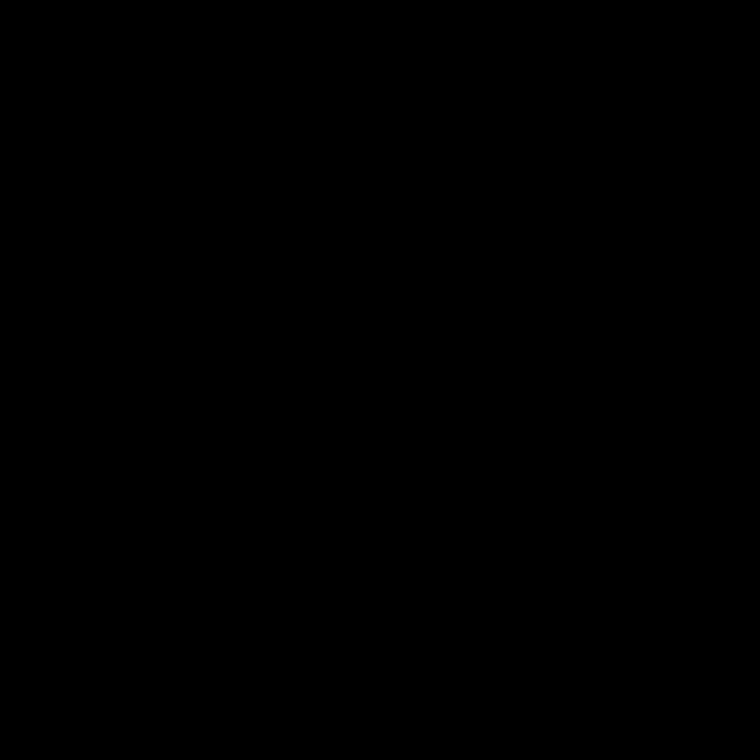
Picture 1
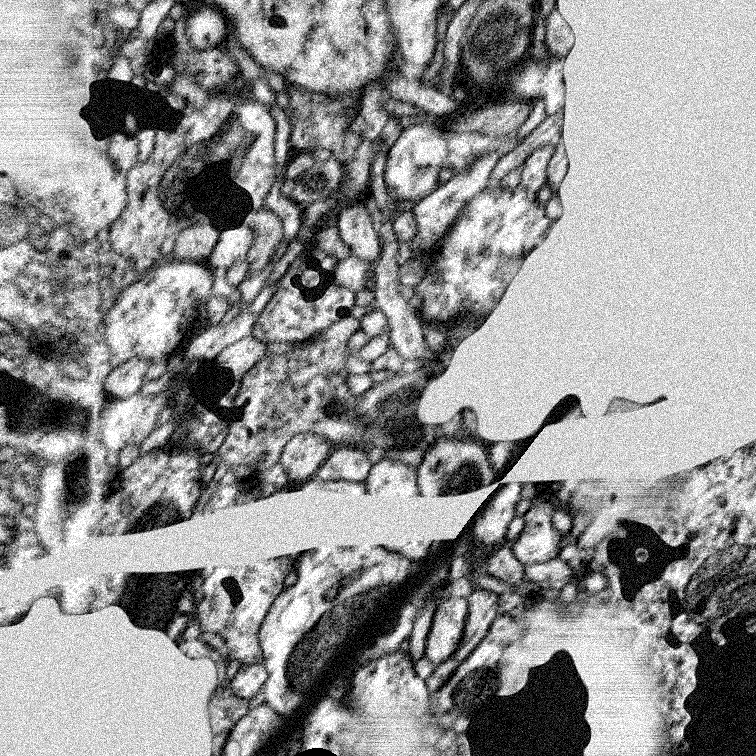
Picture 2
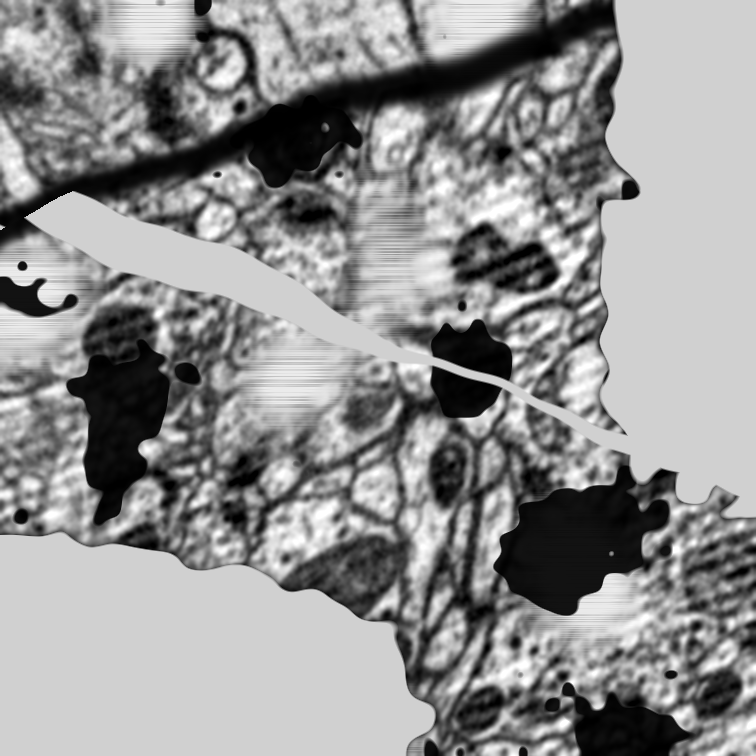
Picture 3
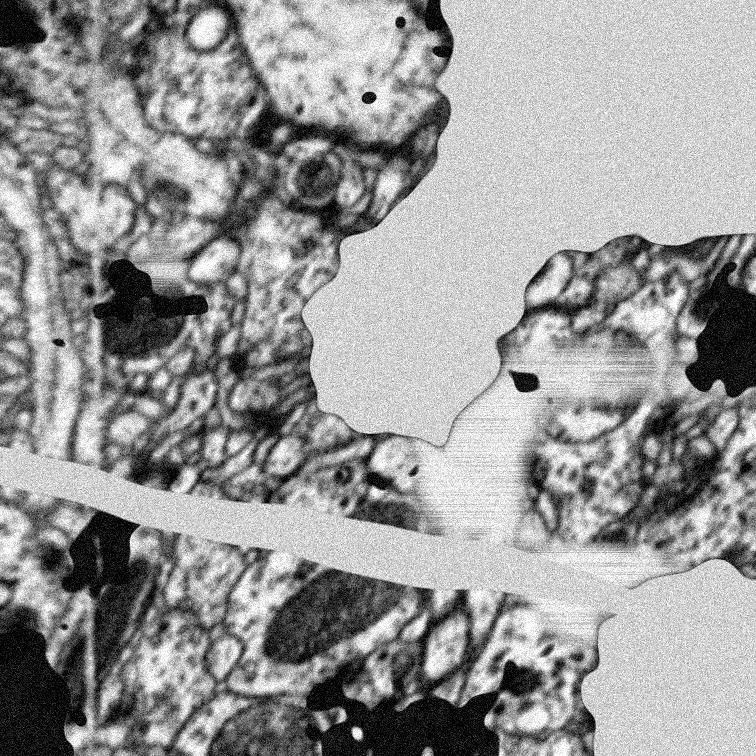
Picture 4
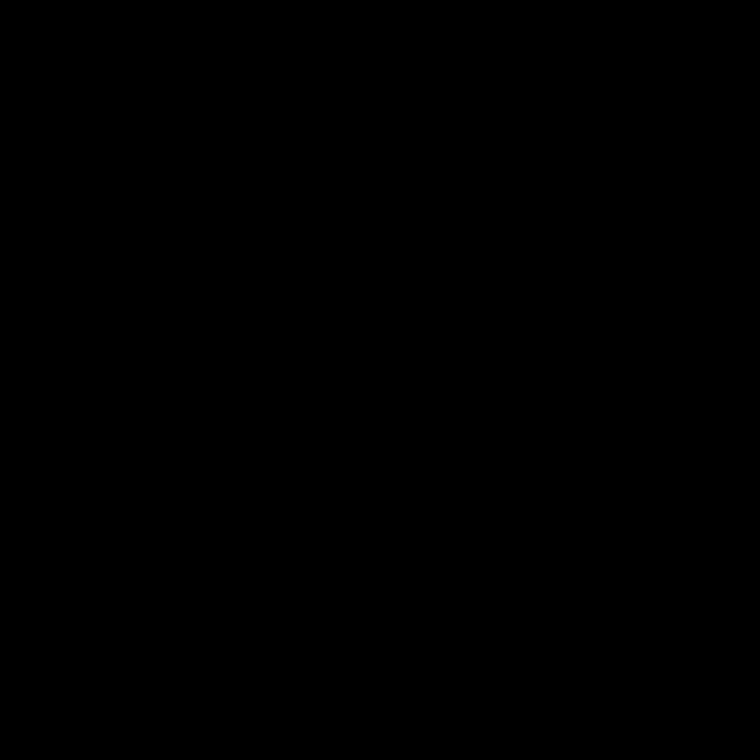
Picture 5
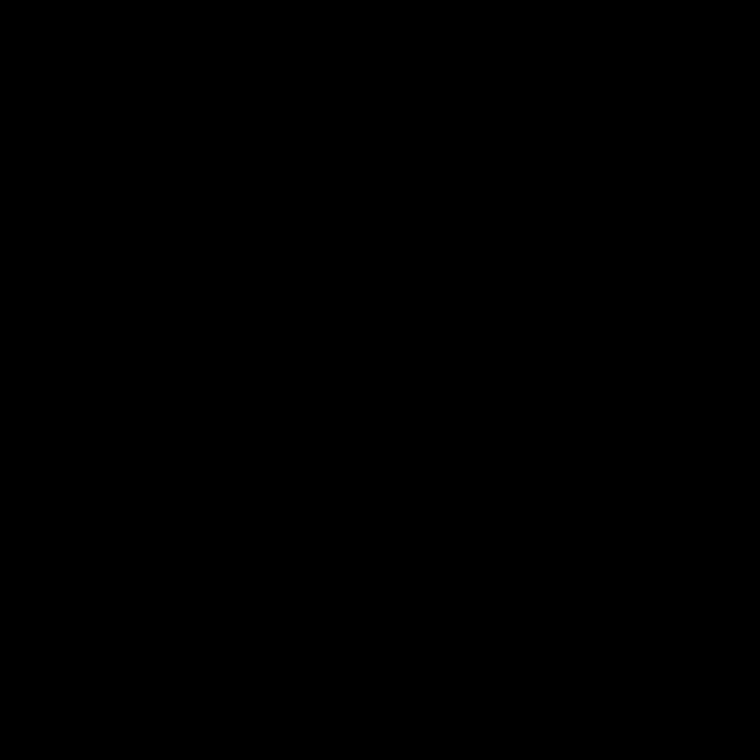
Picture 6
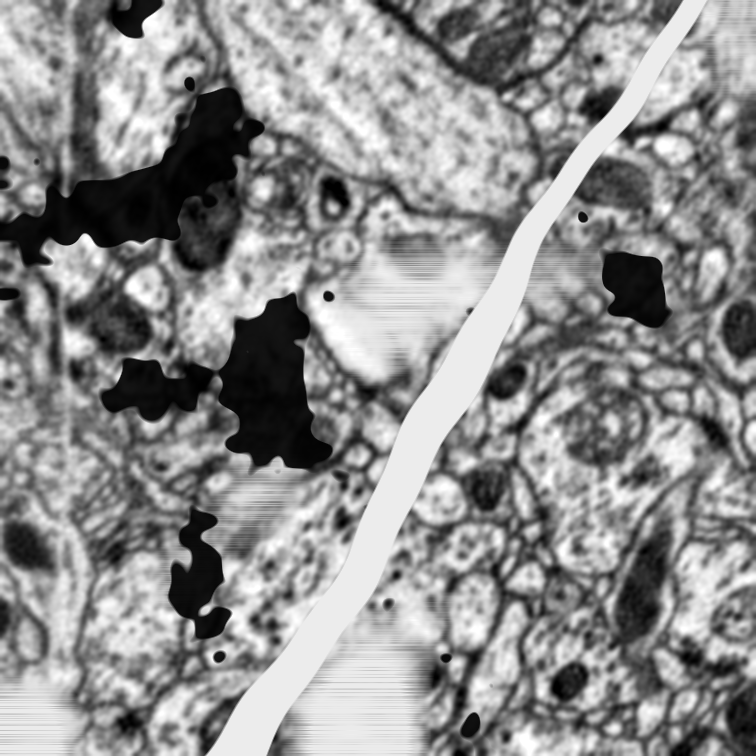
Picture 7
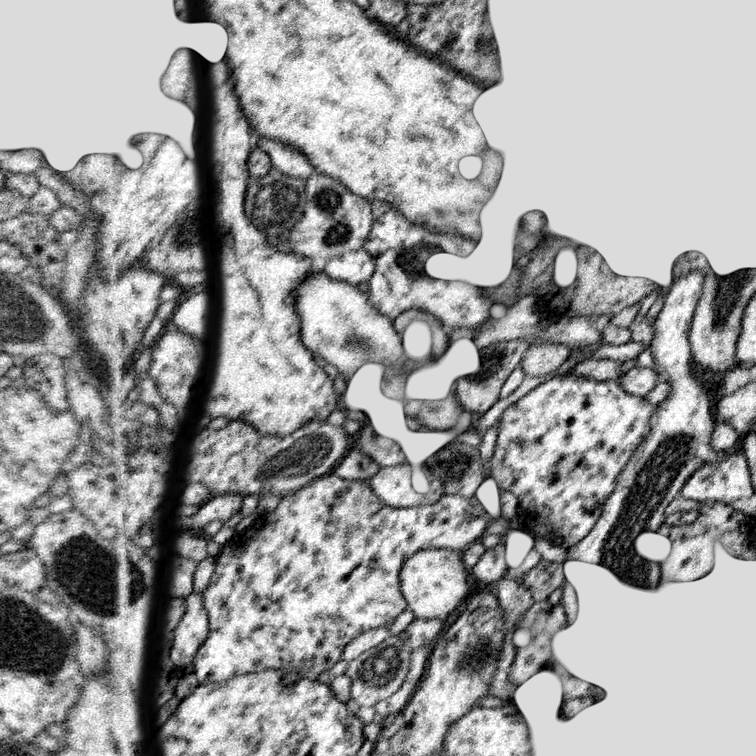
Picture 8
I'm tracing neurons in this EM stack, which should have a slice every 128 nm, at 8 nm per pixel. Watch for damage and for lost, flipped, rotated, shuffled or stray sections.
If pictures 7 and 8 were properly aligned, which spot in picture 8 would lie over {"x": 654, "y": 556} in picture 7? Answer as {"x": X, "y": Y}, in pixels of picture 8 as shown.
{"x": 623, "y": 541}

